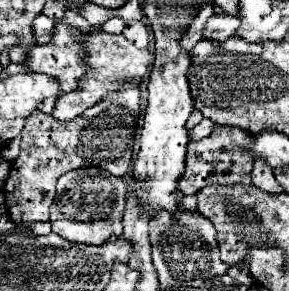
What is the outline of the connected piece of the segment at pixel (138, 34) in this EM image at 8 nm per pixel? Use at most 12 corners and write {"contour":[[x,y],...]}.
{"contour":[[127,22],[123,36],[137,48],[149,46],[143,22]]}

